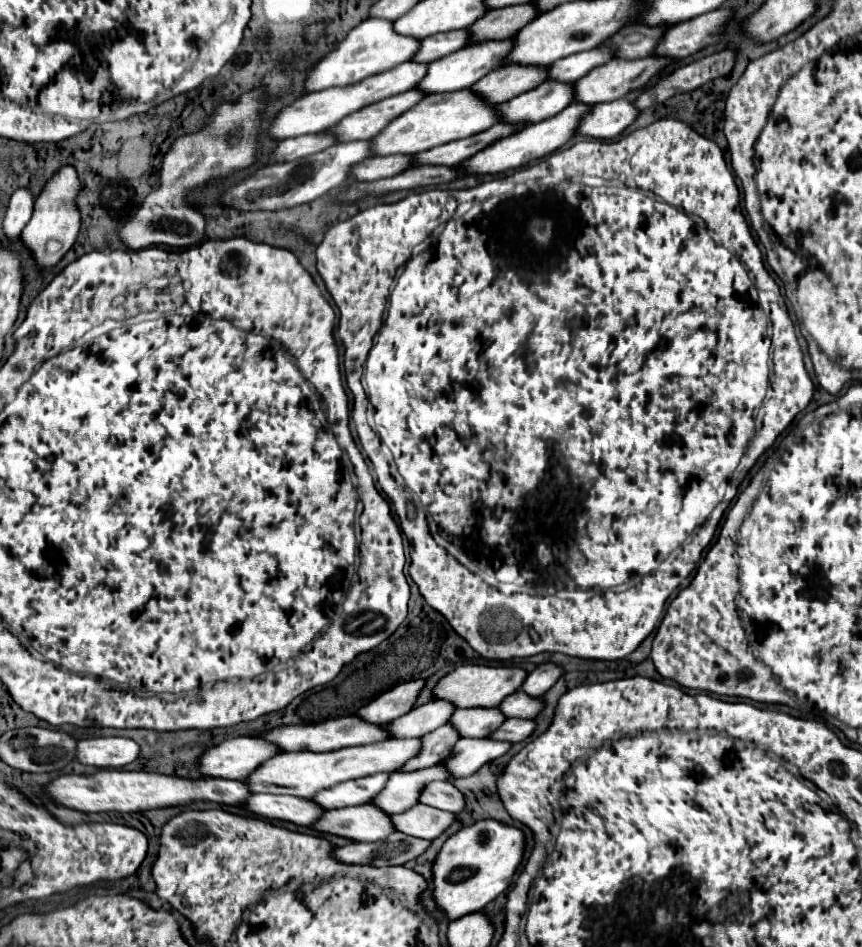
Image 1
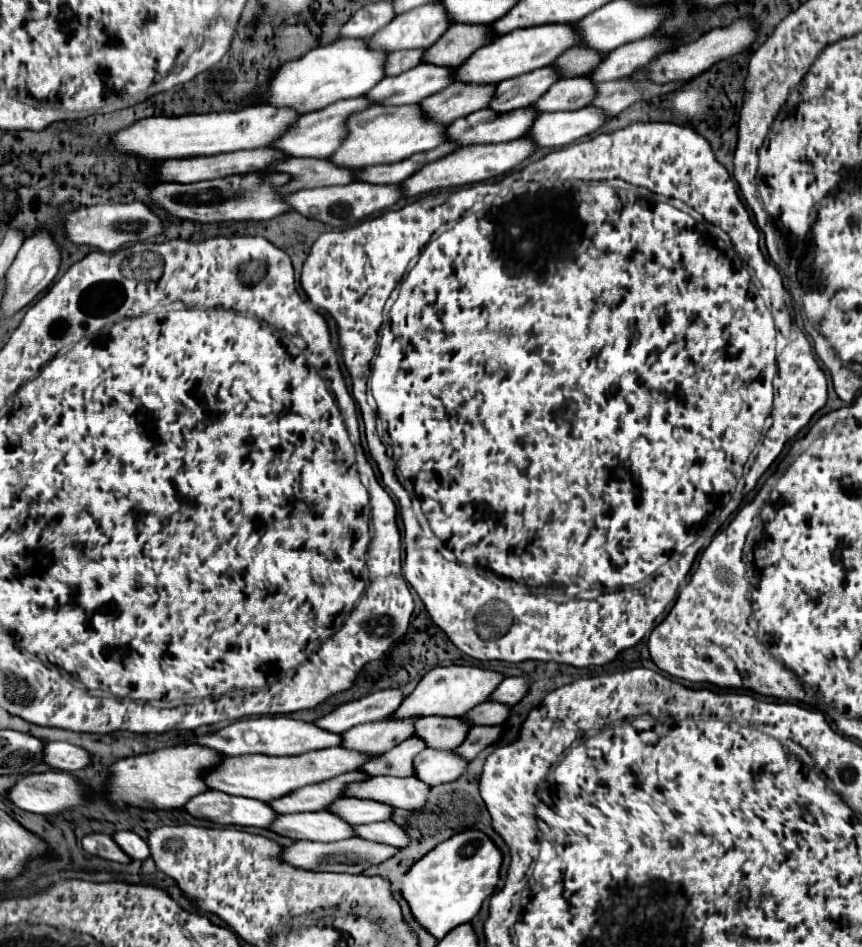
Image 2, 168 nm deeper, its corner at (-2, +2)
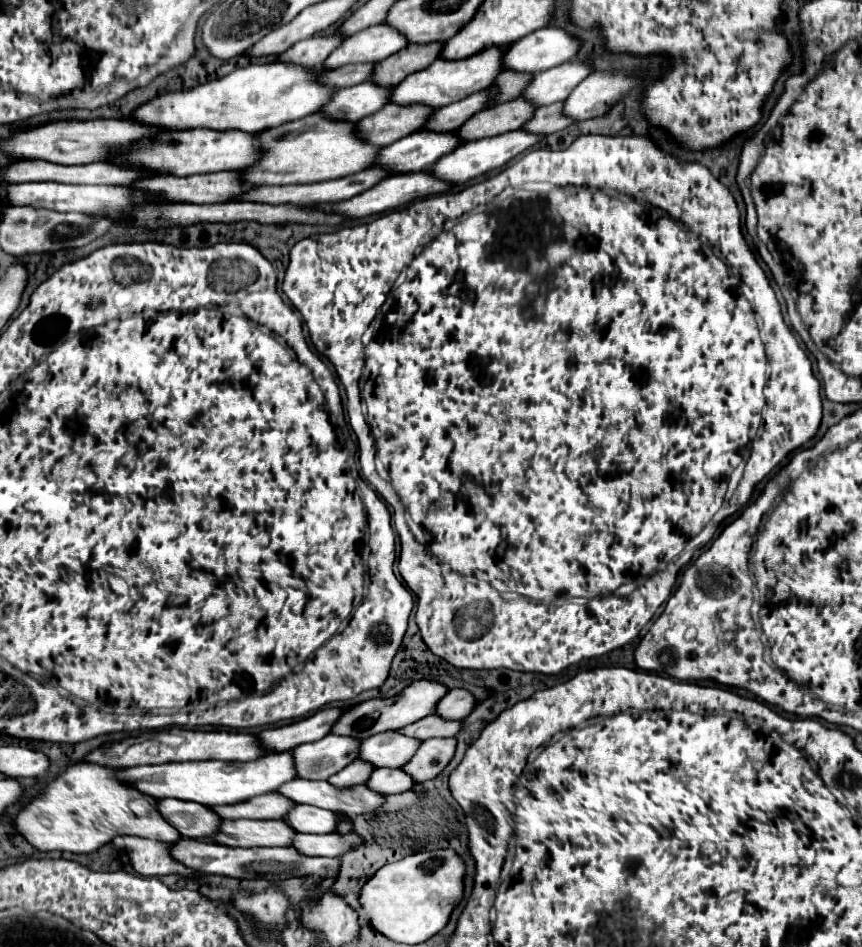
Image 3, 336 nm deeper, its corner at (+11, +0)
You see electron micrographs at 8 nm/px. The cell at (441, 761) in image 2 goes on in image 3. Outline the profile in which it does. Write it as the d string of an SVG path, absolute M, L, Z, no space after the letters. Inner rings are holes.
M381 768L373 770L373 774L365 782L369 790L389 796L389 794L401 794L405 790L411 790L415 782L411 780L409 774L405 774L401 768Z

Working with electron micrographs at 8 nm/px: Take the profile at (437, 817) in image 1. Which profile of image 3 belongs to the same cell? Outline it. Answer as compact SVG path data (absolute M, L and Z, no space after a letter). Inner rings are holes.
M335 832L329 834L295 834L291 848L299 850L305 856L343 856L353 846L359 846L361 838L351 832L347 836L339 836Z

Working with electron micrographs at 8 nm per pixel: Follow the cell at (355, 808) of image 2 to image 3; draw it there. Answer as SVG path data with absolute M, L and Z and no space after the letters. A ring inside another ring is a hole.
M299 804L285 814L285 824L301 834L329 834L335 830L339 816L331 810L321 810L317 806Z

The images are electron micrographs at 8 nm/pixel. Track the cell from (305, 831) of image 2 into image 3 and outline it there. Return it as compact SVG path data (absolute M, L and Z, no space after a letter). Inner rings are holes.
M225 820L211 836L213 842L231 848L289 846L295 832L283 820Z

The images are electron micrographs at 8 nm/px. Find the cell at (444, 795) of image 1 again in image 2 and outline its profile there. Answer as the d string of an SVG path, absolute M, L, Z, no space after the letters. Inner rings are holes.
M374 776L360 784L350 784L346 790L348 798L370 798L378 802L392 804L394 808L422 808L428 804L430 786L422 784L416 776L394 778L394 776Z

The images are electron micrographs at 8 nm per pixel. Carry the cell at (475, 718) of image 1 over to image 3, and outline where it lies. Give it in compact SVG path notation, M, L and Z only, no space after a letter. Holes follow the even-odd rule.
M395 730L375 734L361 742L359 760L369 762L373 768L401 768L419 748L419 740L403 736Z

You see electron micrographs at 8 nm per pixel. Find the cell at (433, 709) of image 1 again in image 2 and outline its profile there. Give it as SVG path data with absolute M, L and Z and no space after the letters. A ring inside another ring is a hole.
M412 716L410 720L394 720L386 718L380 722L360 724L350 728L344 738L344 748L360 750L368 754L384 754L390 748L396 748L402 740L408 740L414 736L414 724L420 720L420 716Z

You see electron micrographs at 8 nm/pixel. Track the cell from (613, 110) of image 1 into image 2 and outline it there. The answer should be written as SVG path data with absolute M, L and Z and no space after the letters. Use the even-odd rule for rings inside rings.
M580 108L572 112L546 112L538 116L526 136L534 136L540 148L560 148L602 128L610 116L602 108Z

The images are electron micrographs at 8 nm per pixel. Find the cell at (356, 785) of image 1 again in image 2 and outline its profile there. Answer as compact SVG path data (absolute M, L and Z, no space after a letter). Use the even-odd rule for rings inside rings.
M356 770L356 772L346 772L336 776L334 780L324 780L322 784L312 784L306 788L300 788L298 792L292 792L290 796L282 796L278 800L272 800L270 806L278 812L278 814L294 814L294 812L318 812L318 810L326 810L334 800L344 798L342 796L342 788L346 788L346 784L354 782L354 780L370 780L370 776L366 776L364 772Z

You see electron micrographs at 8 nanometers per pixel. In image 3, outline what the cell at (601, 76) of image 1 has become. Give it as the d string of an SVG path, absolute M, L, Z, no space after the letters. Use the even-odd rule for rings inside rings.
M515 98L511 102L503 102L493 108L485 108L481 112L473 114L473 118L469 118L457 130L457 136L463 142L469 142L469 140L481 140L481 138L499 136L499 134L505 134L511 130L519 130L527 122L527 118L533 114L533 110L535 110L535 106L531 106L523 98Z

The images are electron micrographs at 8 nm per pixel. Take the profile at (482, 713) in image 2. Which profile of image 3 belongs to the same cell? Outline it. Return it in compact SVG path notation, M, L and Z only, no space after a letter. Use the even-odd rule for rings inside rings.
M435 714L425 716L405 728L399 730L399 734L407 734L409 738L419 738L421 742L429 740L429 738L449 738L455 736L461 730L461 722L459 720L443 720Z

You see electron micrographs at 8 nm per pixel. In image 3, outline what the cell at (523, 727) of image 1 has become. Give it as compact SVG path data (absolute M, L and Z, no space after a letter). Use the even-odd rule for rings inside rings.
M433 738L425 740L413 758L401 766L407 774L411 774L415 784L433 780L453 758L455 754L455 738Z

